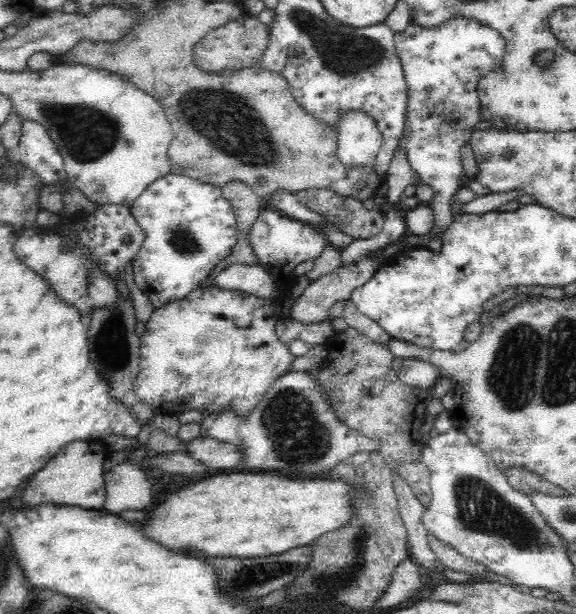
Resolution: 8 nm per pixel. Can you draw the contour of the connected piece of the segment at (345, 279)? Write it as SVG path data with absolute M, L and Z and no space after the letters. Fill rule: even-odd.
M366 255L366 257L360 259L360 261L354 261L345 266L340 266L336 268L336 271L319 277L316 281L311 281L306 289L293 301L290 309L288 309L288 319L306 325L324 321L324 319L329 317L332 305L337 301L342 301L342 299L348 300L350 293L352 293L356 287L364 285L364 283L376 273L376 269L378 269L379 266L380 261L376 262L376 260L372 260L369 255Z

